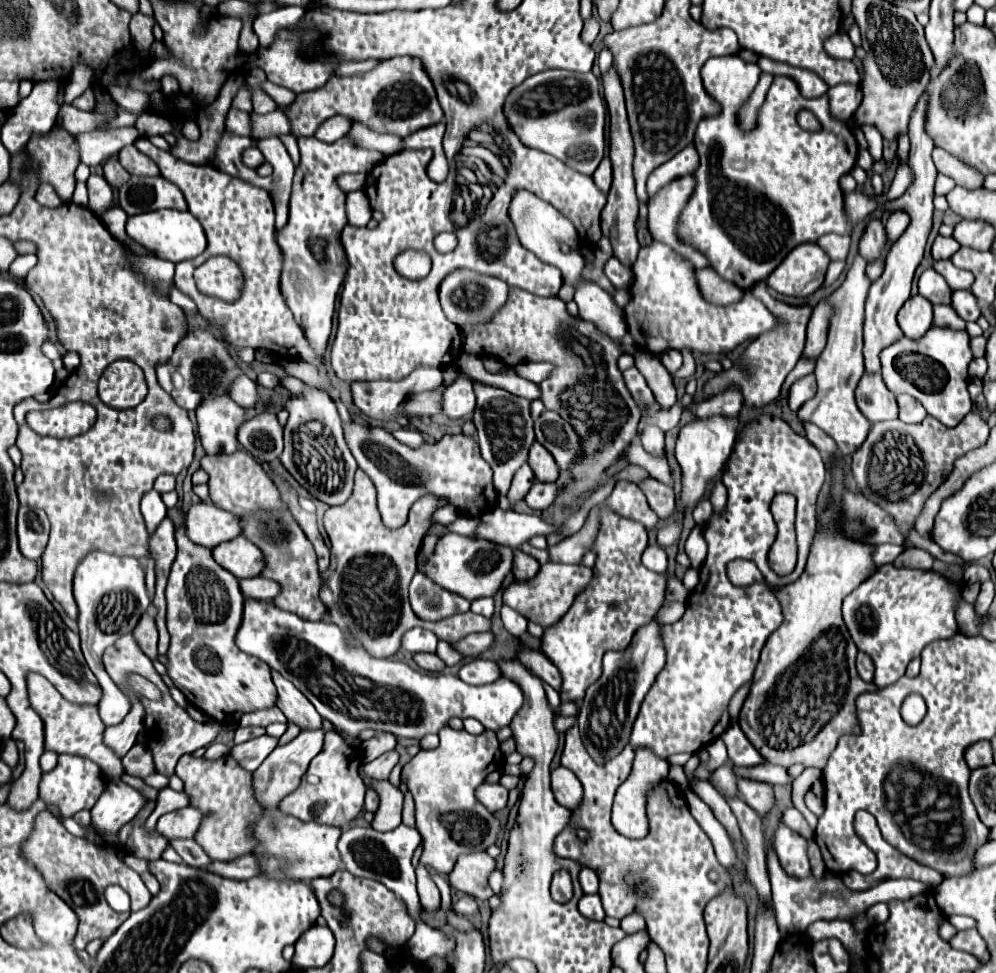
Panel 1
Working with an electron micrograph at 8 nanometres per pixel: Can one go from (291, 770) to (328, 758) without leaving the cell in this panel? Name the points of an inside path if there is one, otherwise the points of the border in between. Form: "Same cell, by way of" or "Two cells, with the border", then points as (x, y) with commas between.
Two cells, with the border (325, 731), (321, 752), (310, 762), (298, 788), (294, 792), (289, 793), (286, 800), (284, 800), (284, 804), (281, 805), (281, 809), (283, 809)

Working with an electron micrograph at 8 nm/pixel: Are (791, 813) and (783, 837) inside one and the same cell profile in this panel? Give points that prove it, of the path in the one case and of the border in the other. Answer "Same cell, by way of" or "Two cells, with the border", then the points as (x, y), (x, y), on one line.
Two cells, with the border (780, 822), (783, 823), (783, 825), (786, 825), (788, 828), (791, 828), (794, 832), (800, 834), (800, 836), (810, 838)

